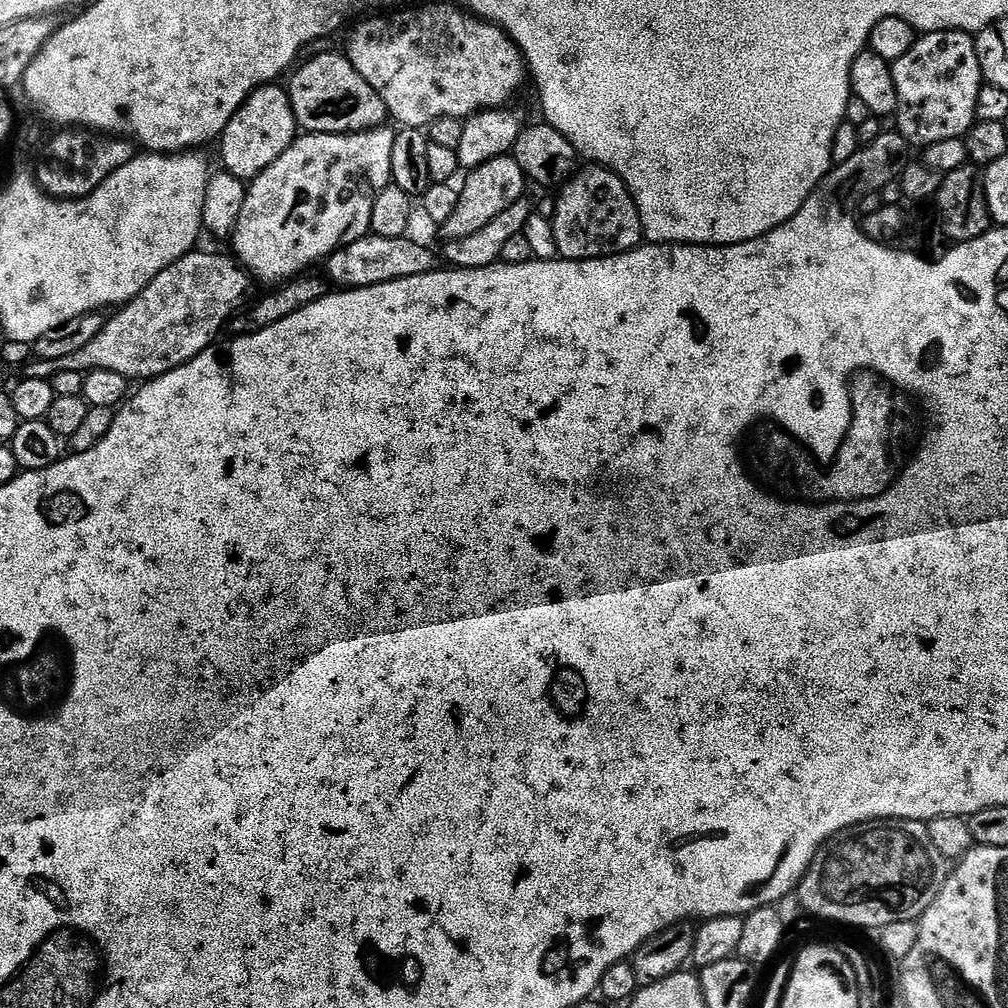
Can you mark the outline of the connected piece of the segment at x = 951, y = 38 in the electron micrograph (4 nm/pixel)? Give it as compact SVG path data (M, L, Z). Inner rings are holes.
M929 32L921 35L913 48L906 54L902 54L902 58L898 58L895 61L900 63L900 68L897 68L893 64L891 65L892 77L894 80L900 80L900 88L896 91L896 99L898 100L901 96L904 96L904 105L899 107L899 109L904 112L904 124L908 124L908 136L912 136L912 140L936 140L939 144L967 137L968 133L971 132L978 123L976 114L976 111L978 110L978 98L980 97L981 90L986 87L984 71L978 62L978 50L976 49L975 35L971 32Z

